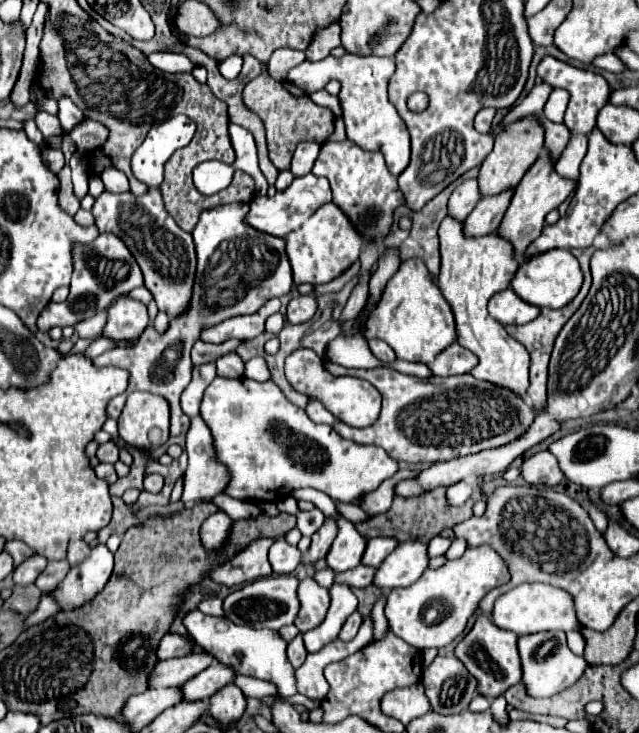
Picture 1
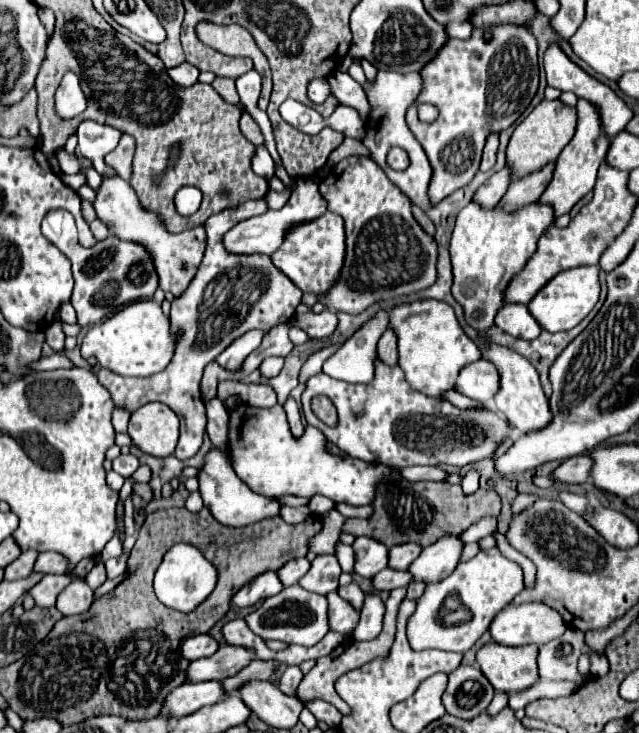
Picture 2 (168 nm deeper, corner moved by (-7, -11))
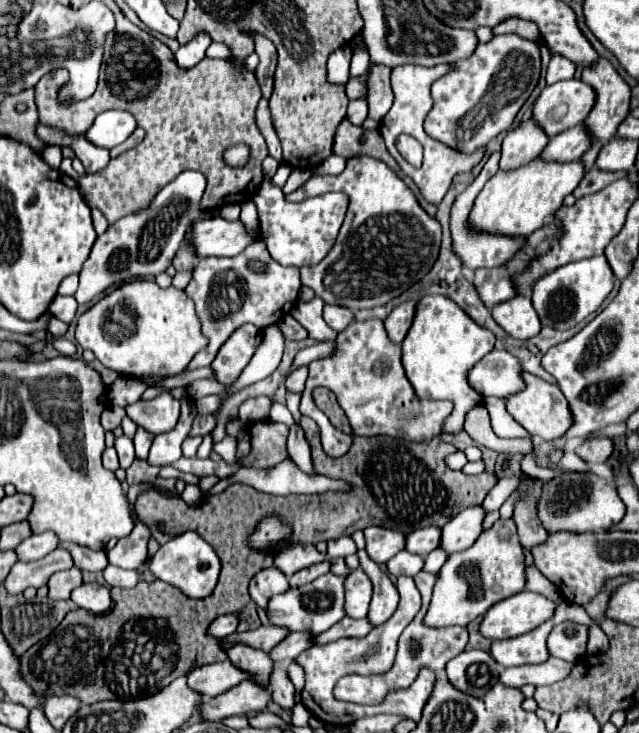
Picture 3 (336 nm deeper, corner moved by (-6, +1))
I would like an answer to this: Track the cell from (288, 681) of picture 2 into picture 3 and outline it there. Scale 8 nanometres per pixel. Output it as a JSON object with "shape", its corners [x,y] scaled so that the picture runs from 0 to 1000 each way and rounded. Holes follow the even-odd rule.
{"shape":[[[433,906],[427,911],[421,933],[424,933],[424,941],[427,941],[427,958],[437,960],[446,969],[455,969],[462,963],[462,939],[459,939],[452,922],[449,922],[446,909]]]}

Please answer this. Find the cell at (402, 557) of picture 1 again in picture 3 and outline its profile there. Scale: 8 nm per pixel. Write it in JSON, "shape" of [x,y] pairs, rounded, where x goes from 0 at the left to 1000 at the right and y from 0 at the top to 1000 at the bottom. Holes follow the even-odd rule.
{"shape":[[[737,690],[718,698],[718,704],[712,704],[693,718],[690,748],[700,750],[703,756],[731,750],[737,742],[743,742],[743,737],[756,726],[759,704],[762,698],[756,696],[756,690]]]}

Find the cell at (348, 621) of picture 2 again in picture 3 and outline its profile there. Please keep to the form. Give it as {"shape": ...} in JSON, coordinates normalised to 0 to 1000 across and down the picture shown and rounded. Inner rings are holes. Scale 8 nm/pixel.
{"shape":[[[559,775],[543,786],[540,794],[543,819],[540,819],[540,835],[549,843],[571,843],[581,821],[581,791],[577,786]]]}

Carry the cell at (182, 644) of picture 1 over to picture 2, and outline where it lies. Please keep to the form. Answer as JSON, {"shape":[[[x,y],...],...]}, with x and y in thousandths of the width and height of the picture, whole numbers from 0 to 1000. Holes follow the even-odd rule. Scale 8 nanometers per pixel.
{"shape":[[[326,865],[297,868],[288,873],[288,881],[282,881],[282,889],[294,903],[332,895],[338,887],[341,887],[341,876],[335,870],[329,870]]]}

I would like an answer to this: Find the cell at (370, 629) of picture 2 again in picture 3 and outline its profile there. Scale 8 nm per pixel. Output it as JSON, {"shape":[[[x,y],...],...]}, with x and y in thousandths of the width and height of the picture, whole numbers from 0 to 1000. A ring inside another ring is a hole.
{"shape":[[[571,750],[559,753],[562,764],[565,764],[565,775],[574,780],[574,786],[584,794],[584,819],[577,827],[577,846],[584,854],[599,851],[609,840],[615,840],[615,835],[621,832],[624,824],[624,808],[615,797],[615,791],[609,789],[606,780],[596,778],[593,769],[587,769]]]}

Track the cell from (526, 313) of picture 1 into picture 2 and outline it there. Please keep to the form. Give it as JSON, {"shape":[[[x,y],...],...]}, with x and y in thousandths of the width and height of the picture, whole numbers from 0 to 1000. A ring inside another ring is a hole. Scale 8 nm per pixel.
{"shape":[[[789,415],[776,428],[776,445],[820,464],[833,464],[848,453],[845,442],[839,442],[820,415]]]}

